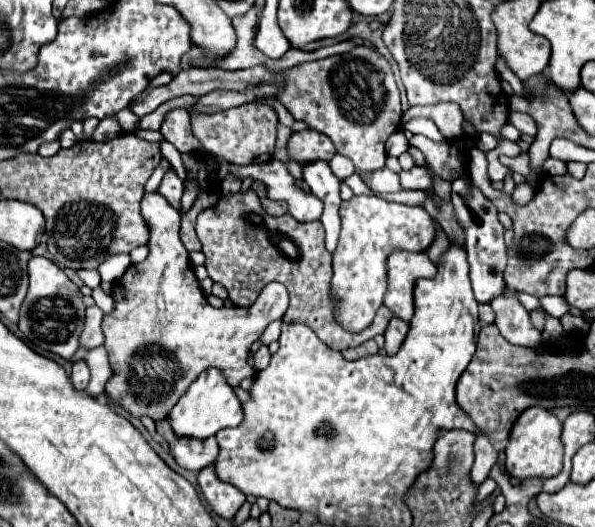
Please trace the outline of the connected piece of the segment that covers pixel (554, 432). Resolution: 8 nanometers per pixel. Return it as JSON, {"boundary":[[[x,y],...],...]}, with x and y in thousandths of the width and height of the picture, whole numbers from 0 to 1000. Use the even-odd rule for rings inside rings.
{"boundary":[[[891,774],[881,778],[871,797],[864,801],[850,846],[850,892],[864,907],[928,907],[941,899],[945,892],[945,839],[941,839],[941,820],[945,820],[945,801],[921,778],[911,774]]]}

